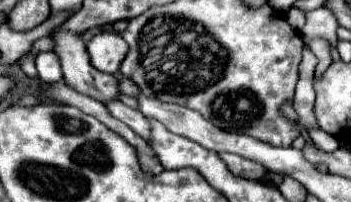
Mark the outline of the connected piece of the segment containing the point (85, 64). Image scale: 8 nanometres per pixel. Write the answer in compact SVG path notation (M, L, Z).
M60 31L52 35L56 47L54 53L60 57L64 81L78 93L84 93L100 103L110 103L120 97L118 77L110 73L96 71L86 53L86 45L80 35Z

